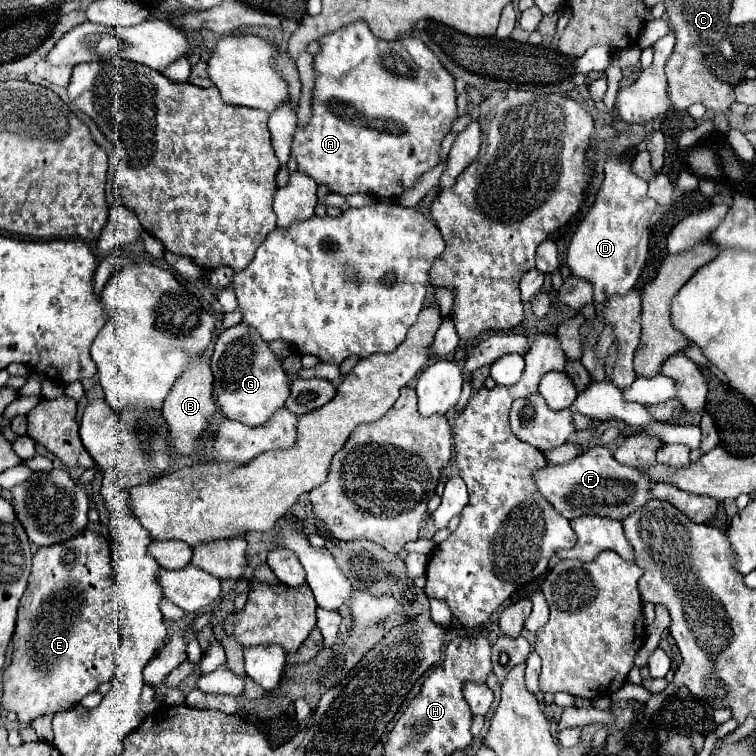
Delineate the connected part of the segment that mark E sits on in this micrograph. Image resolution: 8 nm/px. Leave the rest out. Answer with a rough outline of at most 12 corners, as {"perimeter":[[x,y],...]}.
{"perimeter":[[111,546],[33,556],[3,672],[17,722],[117,672]]}

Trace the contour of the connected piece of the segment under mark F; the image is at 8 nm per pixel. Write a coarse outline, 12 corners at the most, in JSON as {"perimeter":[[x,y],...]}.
{"perimeter":[[605,446],[533,472],[567,520],[623,520],[651,480]]}

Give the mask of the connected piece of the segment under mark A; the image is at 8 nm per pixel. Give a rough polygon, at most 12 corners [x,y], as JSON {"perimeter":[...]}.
{"perimeter":[[365,22],[319,40],[291,156],[397,198],[439,164],[455,78]]}

